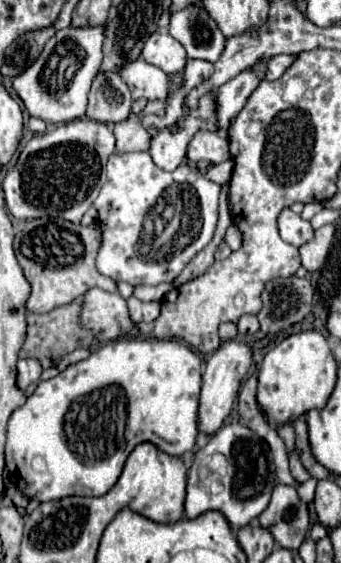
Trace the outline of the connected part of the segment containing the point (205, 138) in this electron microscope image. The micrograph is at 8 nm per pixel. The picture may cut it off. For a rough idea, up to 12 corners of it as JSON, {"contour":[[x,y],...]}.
{"contour":[[200,129],[188,143],[190,163],[228,161],[228,139]]}

